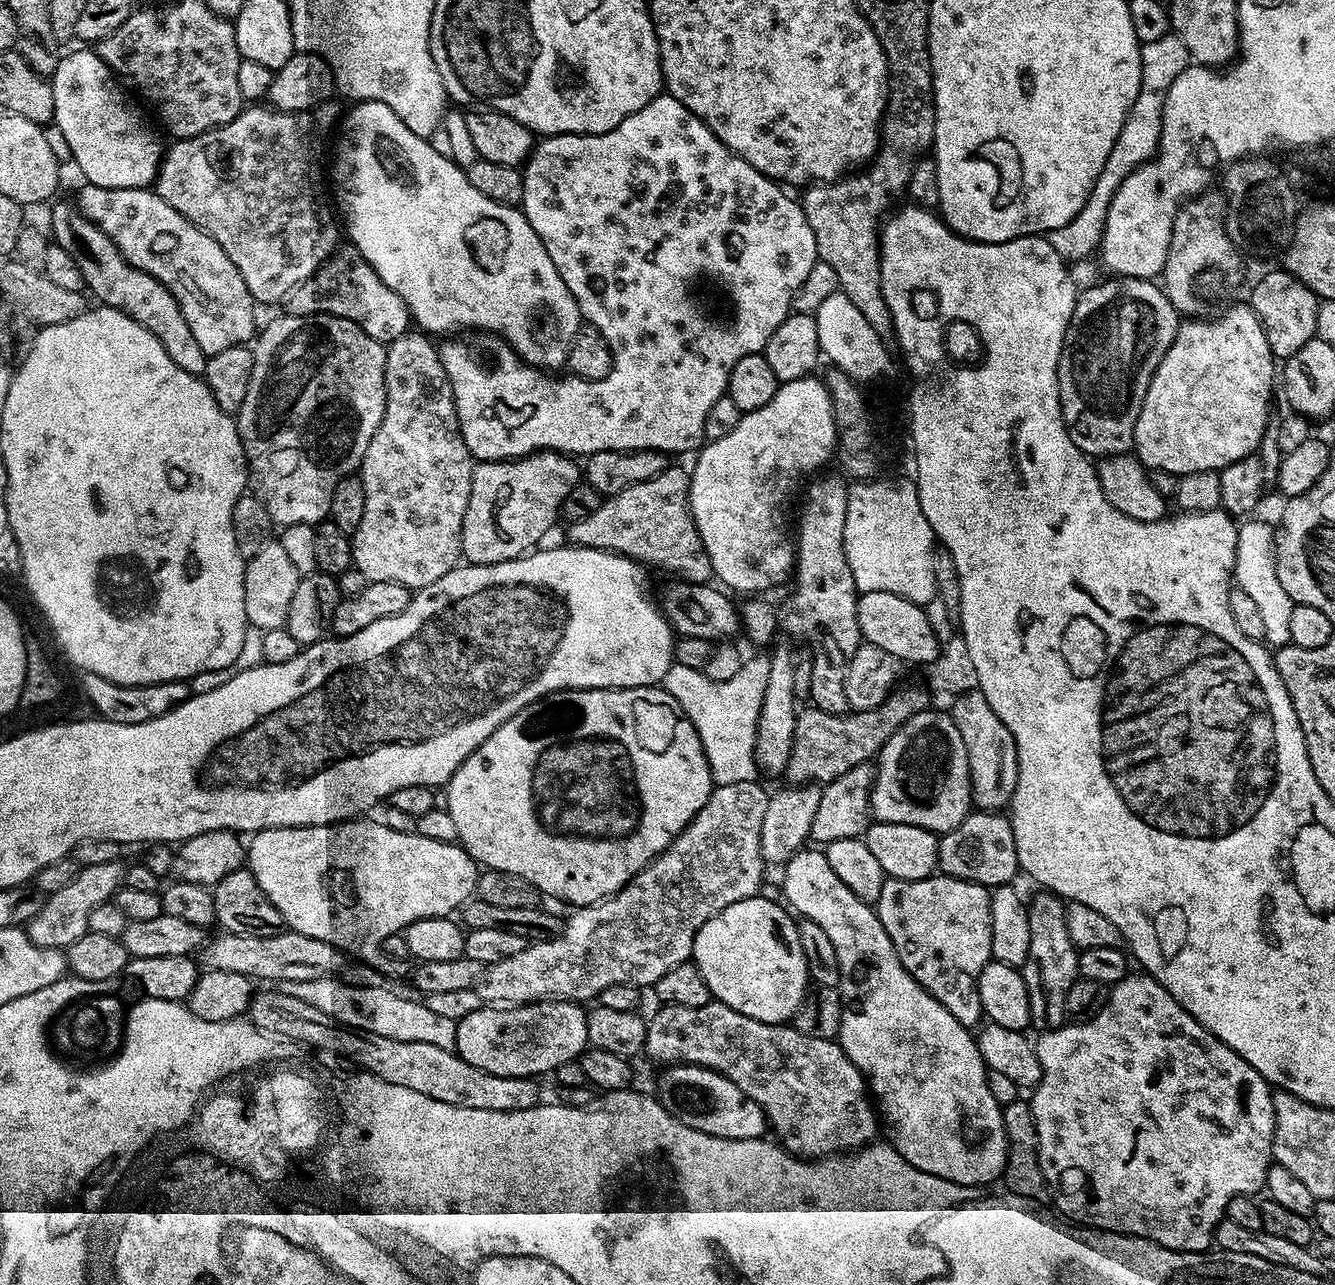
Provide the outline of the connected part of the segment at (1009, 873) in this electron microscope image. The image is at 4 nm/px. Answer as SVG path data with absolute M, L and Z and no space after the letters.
M973 810L954 830L940 836L939 871L959 880L969 880L989 889L1013 883L1020 872L1018 846L1014 840L1011 819L1000 812Z

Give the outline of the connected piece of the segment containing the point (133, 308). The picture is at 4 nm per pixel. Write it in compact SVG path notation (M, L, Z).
M75 203L55 204L51 205L51 235L54 243L62 246L62 250L66 250L66 254L70 254L70 258L78 262L85 289L89 293L92 291L100 299L97 301L101 305L119 308L121 312L134 318L134 322L150 330L150 334L154 334L154 338L162 342L162 350L166 350L166 354L170 354L170 358L174 358L175 364L182 366L186 374L203 377L209 356L202 350L202 346L198 346L198 338L194 338L174 294L170 294L170 290L166 290L166 286L162 286L158 278L126 262L118 246L114 246L114 242L94 221L83 216Z

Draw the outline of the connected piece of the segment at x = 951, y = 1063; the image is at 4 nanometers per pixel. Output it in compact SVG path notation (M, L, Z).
M805 851L803 854L793 856L788 861L786 865L786 871L788 871L788 889L785 890L785 898L783 897L783 899L793 913L801 912L799 915L803 919L809 920L810 922L818 922L818 926L822 926L823 932L830 938L830 942L834 946L834 954L838 954L838 968L840 970L838 991L840 993L840 1000L844 1004L838 1043L840 1049L850 1058L850 1062L854 1062L854 1066L858 1066L858 1070L864 1075L871 1095L878 1105L878 1112L882 1117L883 1127L884 1124L888 1127L889 1137L887 1136L887 1139L890 1141L892 1147L896 1149L896 1152L902 1154L902 1158L906 1158L906 1162L910 1162L910 1166L914 1166L926 1174L934 1174L938 1178L946 1178L955 1184L964 1184L968 1188L992 1184L995 1180L999 1181L1003 1177L1004 1167L1008 1165L1008 1135L1006 1134L1006 1126L1004 1125L1004 1109L996 1101L988 1085L989 1071L985 1068L984 1060L980 1056L980 1051L976 1045L976 1036L969 1029L964 1028L962 1022L958 1022L958 1018L954 1018L954 1014L950 1014L950 1010L946 1010L946 1006L942 1006L942 1002L935 1000L908 973L906 966L902 966L902 962L894 950L894 942L890 942L890 934L886 934L886 930L882 926L879 916L876 915L875 907L866 903L862 898L858 898L858 894L854 894L854 890L850 890L850 886L846 886L846 882L842 882L842 878L838 878L838 874L834 874L834 869L830 867L830 862L824 856L823 851L816 851Z

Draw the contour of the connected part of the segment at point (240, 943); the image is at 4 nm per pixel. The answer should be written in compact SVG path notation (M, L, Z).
M291 930L279 932L270 938L254 938L247 934L230 934L226 931L221 931L219 935L213 940L211 937L200 949L198 964L201 969L246 974L254 982L280 980L279 982L289 984L327 980L335 977L346 964L345 953L330 946L330 942L318 942L318 938L310 938L306 934L298 934Z

